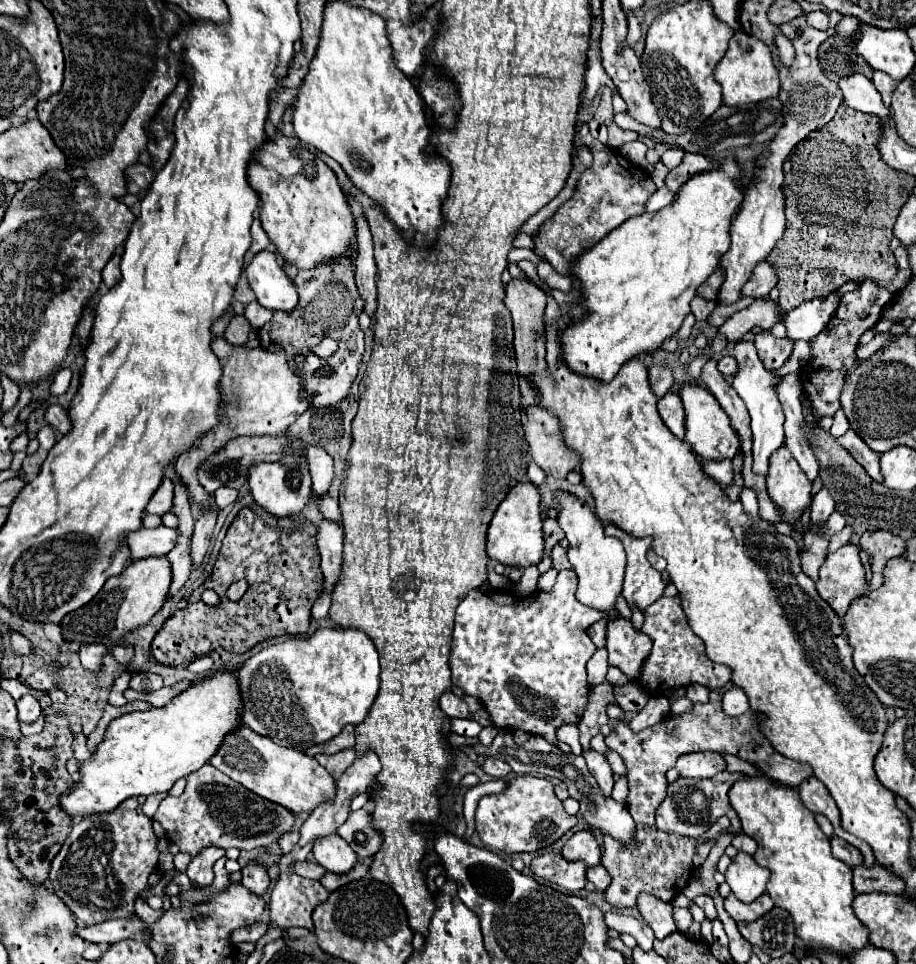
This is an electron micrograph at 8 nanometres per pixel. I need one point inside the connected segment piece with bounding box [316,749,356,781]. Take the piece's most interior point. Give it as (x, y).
(336, 764)

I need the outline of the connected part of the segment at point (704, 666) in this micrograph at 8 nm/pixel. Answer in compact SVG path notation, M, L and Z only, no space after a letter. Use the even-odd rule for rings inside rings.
M680 595L674 597L660 597L652 605L644 609L644 623L641 629L644 633L652 634L654 647L650 655L642 663L642 673L638 675L636 683L650 695L666 695L678 687L688 687L694 683L706 685L710 689L720 689L732 681L732 669L728 665L720 665L708 659L704 641L692 633L688 619L682 609Z

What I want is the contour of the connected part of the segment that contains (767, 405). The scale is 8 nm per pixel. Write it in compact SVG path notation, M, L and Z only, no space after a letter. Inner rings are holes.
M738 341L734 347L734 357L738 361L738 371L736 371L732 387L744 399L748 413L750 413L750 419L752 419L752 423L750 423L752 425L752 441L754 441L754 447L752 447L754 467L752 467L752 471L756 475L766 475L772 453L784 445L784 411L782 411L782 405L778 401L778 393L776 393L778 391L776 387L782 381L782 377L773 375L764 369L752 341Z

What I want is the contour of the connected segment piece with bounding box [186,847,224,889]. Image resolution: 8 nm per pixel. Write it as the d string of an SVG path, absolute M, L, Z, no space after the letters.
M206 847L204 851L200 851L200 855L196 859L190 861L190 865L186 869L186 875L192 881L192 889L204 889L212 883L212 879L214 879L212 865L222 855L224 855L224 851L220 851L218 847Z

